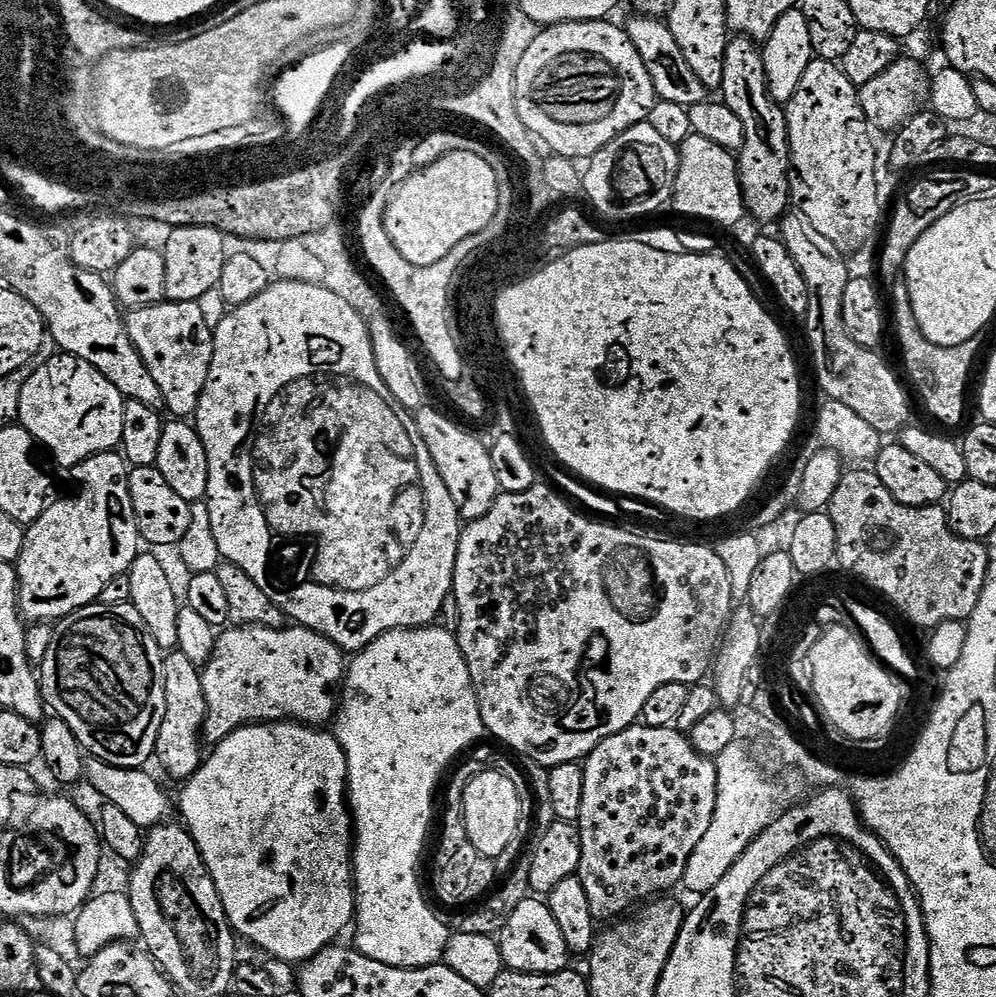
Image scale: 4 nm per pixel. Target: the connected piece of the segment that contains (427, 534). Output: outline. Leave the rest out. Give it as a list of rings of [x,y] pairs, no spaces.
[[[433,486],[428,492],[428,524],[422,527],[424,536],[420,536],[420,544],[416,544],[416,552],[410,552],[408,564],[400,568],[400,572],[391,572],[388,584],[380,584],[380,588],[369,592],[357,591],[354,599],[351,595],[339,596],[324,588],[304,588],[300,592],[289,592],[288,595],[280,594],[274,599],[276,605],[284,611],[289,621],[295,622],[301,628],[312,628],[318,634],[334,641],[345,653],[355,654],[362,651],[370,642],[374,642],[382,634],[386,634],[395,628],[423,628],[437,623],[436,615],[444,608],[444,603],[449,603],[452,592],[452,579],[456,569],[458,558],[458,546],[460,545],[460,533],[462,521],[460,511],[454,506],[454,498],[450,498],[450,492],[441,487]]]

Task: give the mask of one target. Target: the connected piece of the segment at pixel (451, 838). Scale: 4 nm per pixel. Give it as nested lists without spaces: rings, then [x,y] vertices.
[[[464,764],[460,768],[460,773],[448,784],[449,804],[444,808],[444,829],[440,832],[440,845],[437,846],[436,857],[432,860],[432,888],[444,904],[475,905],[481,898],[487,897],[497,883],[497,861],[493,857],[478,854],[478,850],[474,850],[474,842],[470,842],[470,834],[466,834],[464,787],[481,770],[481,765]]]

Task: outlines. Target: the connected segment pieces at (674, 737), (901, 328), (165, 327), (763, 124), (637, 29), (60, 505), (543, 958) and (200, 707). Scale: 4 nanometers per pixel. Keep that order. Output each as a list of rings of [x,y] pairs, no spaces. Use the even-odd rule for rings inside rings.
[[[637,722],[631,728],[622,730],[610,738],[606,738],[596,746],[593,752],[583,761],[586,790],[582,792],[582,814],[578,821],[580,837],[582,838],[582,862],[578,873],[582,882],[582,890],[586,890],[586,898],[590,898],[590,914],[598,922],[616,922],[625,915],[627,908],[635,909],[661,894],[668,894],[675,884],[679,885],[684,878],[686,862],[690,862],[690,854],[702,842],[706,830],[710,830],[710,822],[714,818],[714,806],[718,802],[718,774],[715,759],[703,756],[692,745],[691,739],[679,728],[651,728],[643,722]]]
[[[900,286],[896,292],[896,336],[900,339],[900,352],[904,355],[904,368],[912,379],[918,395],[924,399],[928,412],[944,424],[960,424],[964,420],[964,395],[968,392],[968,375],[972,363],[980,352],[979,339],[966,342],[962,346],[938,346],[922,334],[914,318],[912,303],[907,287]]]
[[[168,300],[149,308],[134,308],[127,313],[126,327],[132,345],[138,350],[142,362],[146,362],[154,382],[158,382],[158,390],[162,390],[163,405],[173,412],[173,417],[195,417],[212,361],[214,331],[206,318],[202,318],[199,303]]]
[[[737,35],[729,39],[728,49],[724,52],[722,86],[718,92],[724,105],[742,120],[745,127],[746,142],[738,152],[738,167],[747,215],[764,224],[772,224],[787,210],[788,204],[790,208],[792,180],[788,154],[788,118],[785,109],[768,93],[761,52],[761,45],[747,36]]]
[[[633,15],[633,20],[626,24],[626,31],[630,42],[634,42],[634,50],[642,58],[646,70],[650,74],[650,82],[654,82],[657,97],[666,102],[678,102],[678,106],[689,109],[707,101],[710,90],[702,86],[698,74],[694,74],[690,62],[686,62],[686,54],[678,46],[674,34],[670,34],[667,23],[654,16]]]
[[[119,451],[99,452],[70,469],[84,489],[73,500],[60,500],[44,509],[34,523],[27,525],[21,556],[14,563],[20,594],[20,610],[28,622],[59,622],[87,604],[95,604],[110,581],[127,573],[141,555],[142,541],[134,502],[130,498],[128,473],[130,465]]]
[[[543,899],[523,900],[518,910],[510,914],[510,922],[506,922],[506,926],[500,931],[498,941],[503,963],[513,972],[549,976],[552,972],[562,972],[569,967],[570,953],[562,938],[562,929],[558,927],[558,922],[554,922],[554,914],[550,914]]]
[[[172,650],[164,658],[164,685],[166,686],[166,718],[162,718],[162,730],[158,730],[155,759],[179,782],[187,782],[202,763],[200,744],[204,731],[204,719],[208,713],[206,694],[202,690],[202,672],[190,662],[186,654]]]

